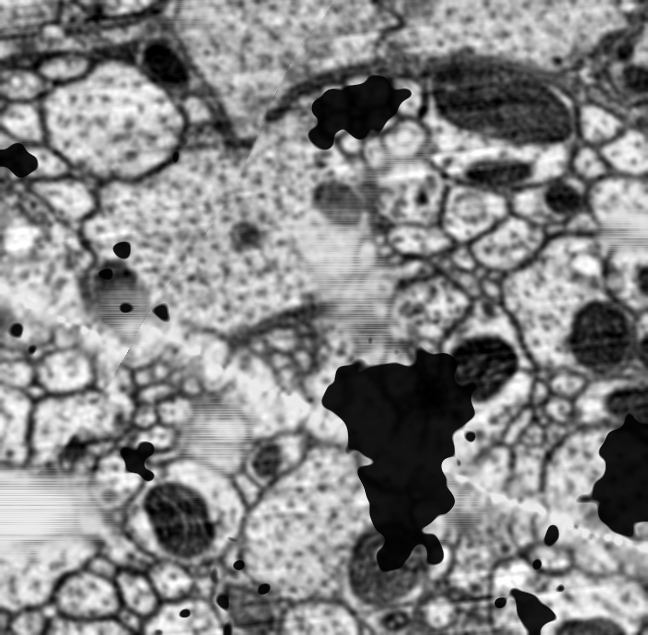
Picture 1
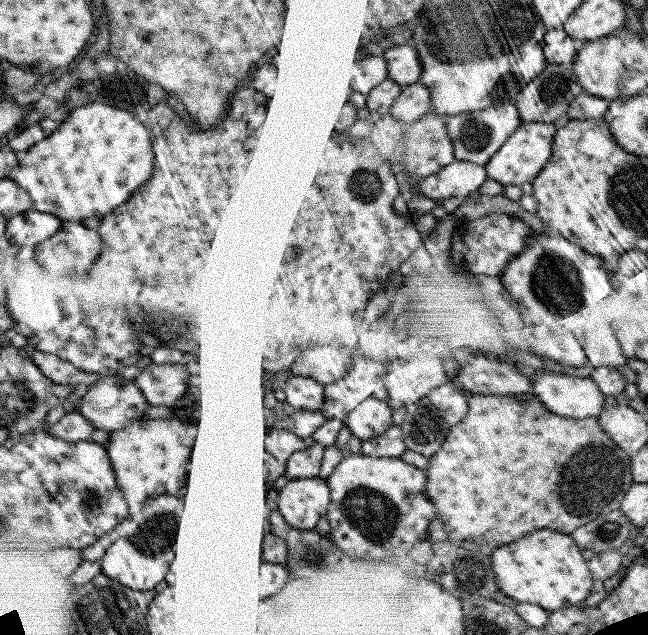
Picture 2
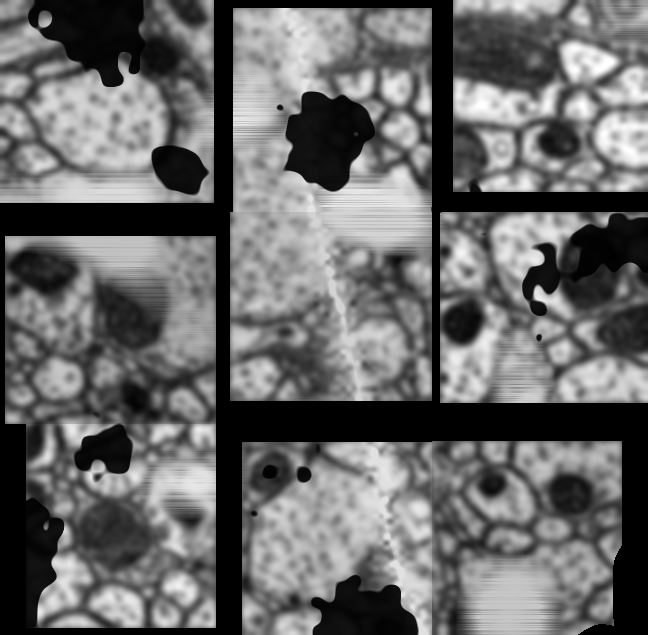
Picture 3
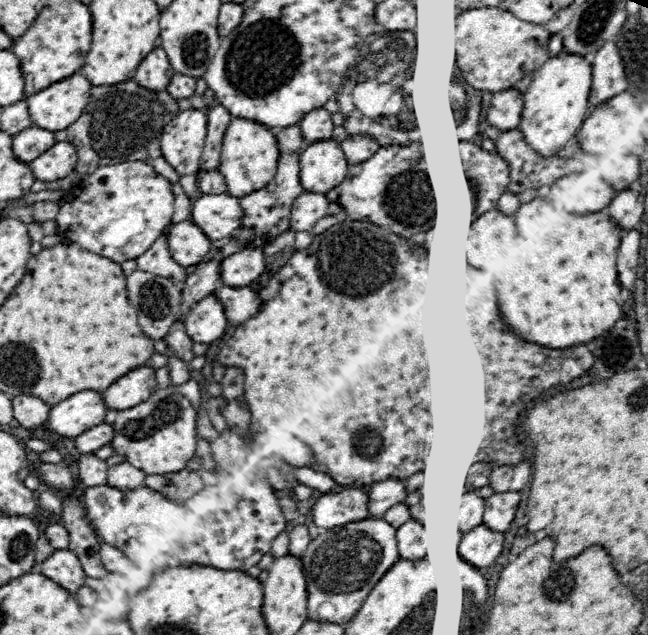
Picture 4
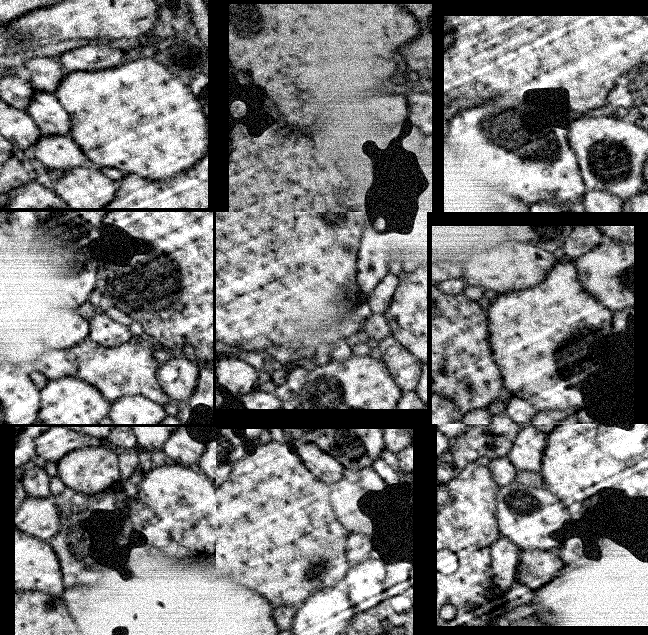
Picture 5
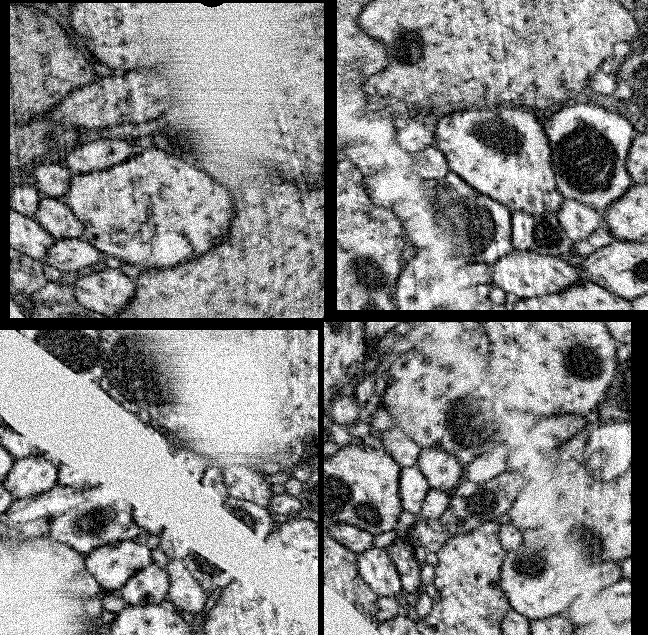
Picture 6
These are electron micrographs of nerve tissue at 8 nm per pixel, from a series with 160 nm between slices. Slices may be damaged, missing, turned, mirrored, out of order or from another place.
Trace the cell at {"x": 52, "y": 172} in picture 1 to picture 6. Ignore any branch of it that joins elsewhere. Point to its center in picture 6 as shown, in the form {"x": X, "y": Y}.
{"x": 68, "y": 256}

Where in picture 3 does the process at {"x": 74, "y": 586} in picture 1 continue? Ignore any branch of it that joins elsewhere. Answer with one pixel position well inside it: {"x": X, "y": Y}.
{"x": 115, "y": 603}

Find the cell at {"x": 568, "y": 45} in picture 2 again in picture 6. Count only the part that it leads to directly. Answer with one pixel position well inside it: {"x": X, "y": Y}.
{"x": 577, "y": 222}

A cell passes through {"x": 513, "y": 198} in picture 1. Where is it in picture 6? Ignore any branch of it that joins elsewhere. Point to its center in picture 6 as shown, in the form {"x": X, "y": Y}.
{"x": 528, "y": 233}

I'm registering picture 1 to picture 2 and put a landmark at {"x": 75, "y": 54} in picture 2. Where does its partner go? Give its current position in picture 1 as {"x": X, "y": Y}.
{"x": 143, "y": 13}

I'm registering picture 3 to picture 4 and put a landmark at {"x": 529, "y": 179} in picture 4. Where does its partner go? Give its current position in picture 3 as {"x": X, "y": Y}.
{"x": 5, "y": 181}

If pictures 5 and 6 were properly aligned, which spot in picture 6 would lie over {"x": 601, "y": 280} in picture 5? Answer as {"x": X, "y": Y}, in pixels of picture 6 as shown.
{"x": 607, "y": 279}

